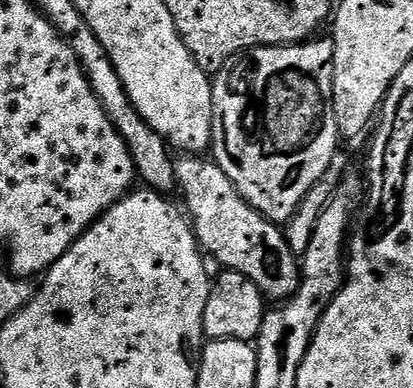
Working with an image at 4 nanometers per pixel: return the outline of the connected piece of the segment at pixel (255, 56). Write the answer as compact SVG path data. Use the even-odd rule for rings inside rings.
M309 39L300 42L299 45L262 45L255 49L241 51L235 57L225 61L224 68L219 69L212 77L211 160L215 161L218 167L222 167L222 171L226 171L226 175L230 179L230 183L234 183L238 195L242 195L242 199L250 207L254 207L254 211L261 213L267 221L287 223L292 218L294 211L298 209L298 203L306 195L306 191L310 191L310 187L314 187L329 176L328 168L331 167L332 160L336 157L336 148L342 145L340 128L338 123L334 123L334 107L332 106L332 60L334 59L334 51L332 50L331 40L320 40Z

